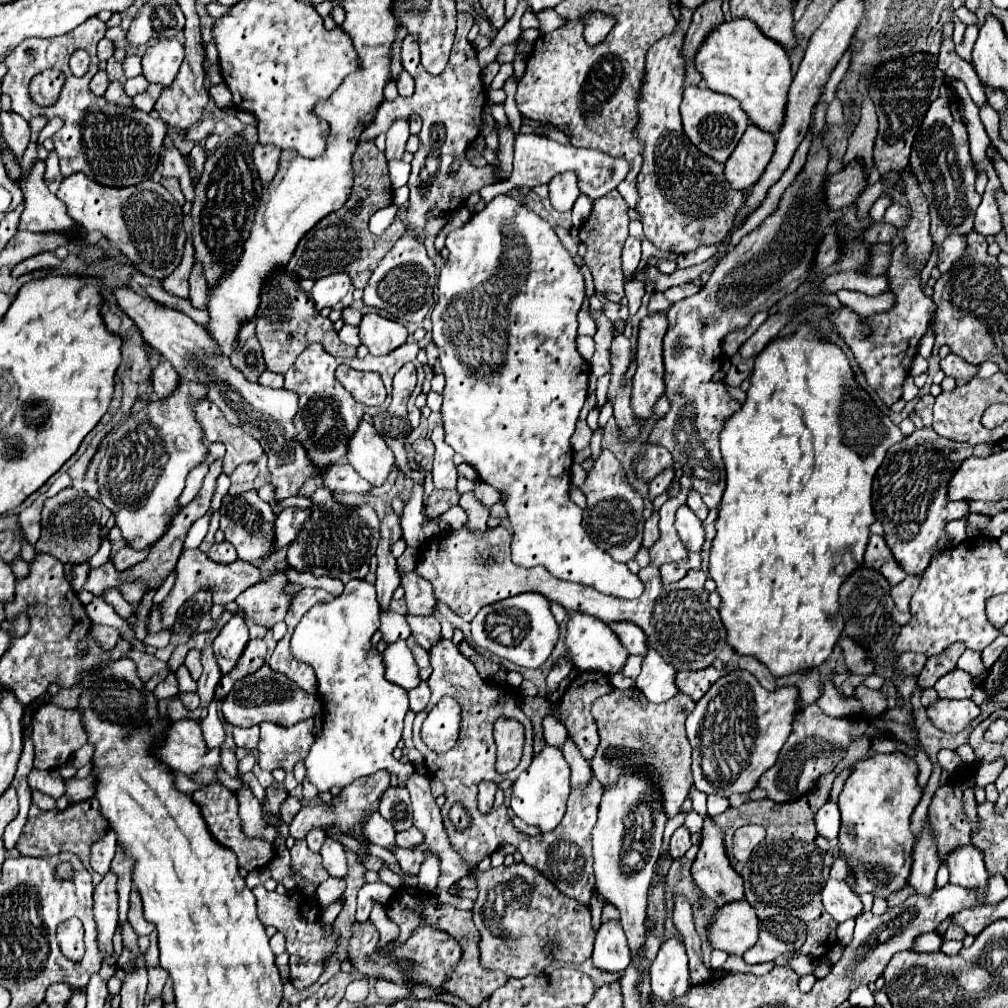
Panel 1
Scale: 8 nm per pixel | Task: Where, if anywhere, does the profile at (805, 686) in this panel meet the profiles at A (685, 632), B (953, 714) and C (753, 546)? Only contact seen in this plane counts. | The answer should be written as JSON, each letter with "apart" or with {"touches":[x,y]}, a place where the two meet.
{"A":"apart","B":"apart","C":{"touches":[785,675]}}

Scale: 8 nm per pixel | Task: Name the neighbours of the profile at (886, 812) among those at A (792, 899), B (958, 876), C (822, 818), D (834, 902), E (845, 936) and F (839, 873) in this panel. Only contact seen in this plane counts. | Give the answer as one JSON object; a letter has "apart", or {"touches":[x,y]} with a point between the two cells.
{"A":{"touches":[838,847]},"B":"apart","C":{"touches":[840,819]},"D":{"touches":[854,892]},"E":"apart","F":{"touches":[847,865]}}

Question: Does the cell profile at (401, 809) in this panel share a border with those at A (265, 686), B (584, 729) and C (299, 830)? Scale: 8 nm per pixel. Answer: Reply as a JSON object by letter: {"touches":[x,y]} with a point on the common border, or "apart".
{"A":"apart","B":"apart","C":{"touches":[380,798]}}

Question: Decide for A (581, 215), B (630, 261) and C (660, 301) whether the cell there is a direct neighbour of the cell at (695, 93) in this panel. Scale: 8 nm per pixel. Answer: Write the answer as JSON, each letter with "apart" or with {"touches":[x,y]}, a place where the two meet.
{"A":"apart","B":"apart","C":"apart"}

